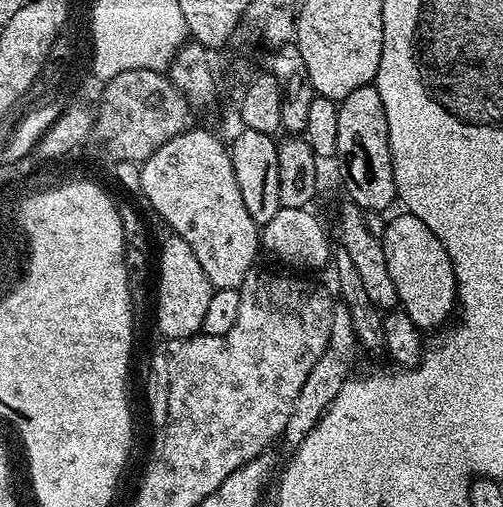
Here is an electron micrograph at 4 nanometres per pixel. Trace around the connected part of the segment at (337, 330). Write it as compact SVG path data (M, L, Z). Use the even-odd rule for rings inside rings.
M337 303L333 306L331 315L331 335L327 339L327 347L323 355L311 367L311 375L303 383L303 388L299 390L299 399L295 399L295 407L291 407L291 419L287 419L287 427L283 434L283 441L289 444L289 447L295 447L311 435L315 423L319 423L321 416L331 407L332 400L339 393L339 389L354 372L353 360L359 354L359 346L355 335L355 328L352 327L351 311L345 304Z

